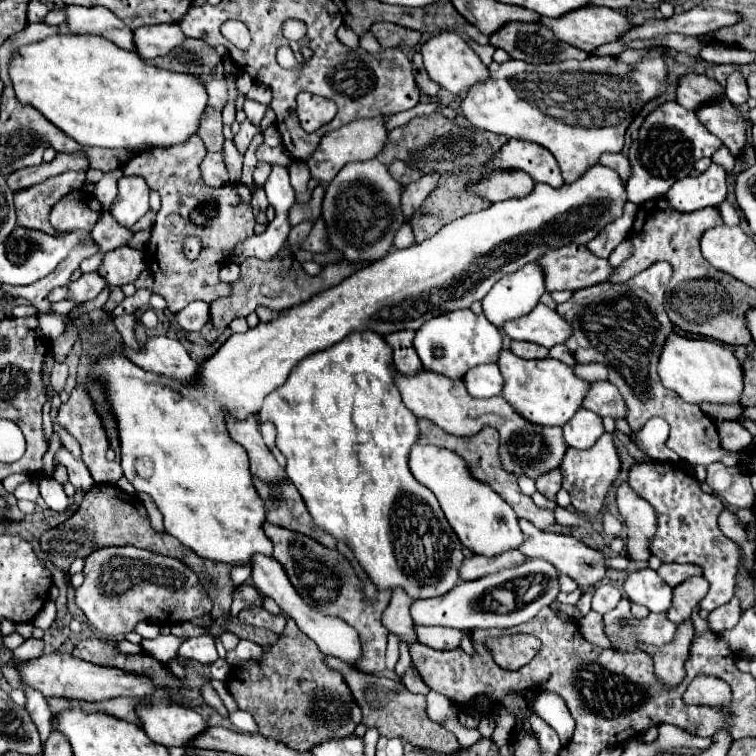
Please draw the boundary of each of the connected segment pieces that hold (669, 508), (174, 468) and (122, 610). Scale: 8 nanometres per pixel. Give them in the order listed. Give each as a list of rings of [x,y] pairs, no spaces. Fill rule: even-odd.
[[[641,461],[629,469],[629,485],[639,497],[647,499],[657,511],[657,533],[651,543],[651,553],[663,563],[697,563],[709,581],[709,593],[699,603],[701,609],[713,611],[733,597],[735,573],[739,567],[739,549],[719,529],[719,515],[725,509],[717,495],[701,491],[689,471],[679,469],[677,463]]]
[[[601,163],[591,165],[577,181],[563,183],[557,189],[545,183],[535,183],[533,193],[525,197],[497,201],[483,211],[459,217],[447,223],[427,241],[405,249],[391,249],[383,259],[355,271],[339,285],[333,285],[313,295],[309,301],[277,313],[273,321],[261,321],[257,327],[245,333],[233,333],[217,349],[217,353],[197,363],[197,377],[189,385],[179,385],[177,381],[181,391],[171,387],[175,381],[169,381],[169,377],[157,377],[157,373],[149,373],[139,365],[133,365],[133,361],[121,353],[99,357],[91,365],[91,375],[97,383],[101,383],[105,401],[117,423],[123,475],[137,491],[153,497],[163,515],[165,533],[177,537],[199,557],[231,565],[247,565],[255,553],[273,555],[273,545],[263,531],[265,507],[251,483],[245,449],[241,449],[241,445],[229,437],[227,417],[243,421],[249,415],[257,415],[263,399],[287,381],[289,373],[299,361],[303,361],[303,357],[339,343],[349,333],[373,331],[379,335],[389,335],[401,329],[417,331],[425,321],[441,315],[443,311],[449,313],[469,307],[473,301],[481,301],[503,275],[517,271],[533,259],[539,259],[547,253],[547,247],[559,249],[571,243],[587,245],[605,229],[605,225],[623,215],[625,203],[625,183],[621,177],[617,177],[615,169]]]
[[[109,547],[97,549],[85,559],[83,575],[83,585],[75,589],[75,605],[97,631],[111,637],[133,631],[141,621],[171,627],[211,613],[211,601],[197,575],[179,559],[169,559],[137,547]]]

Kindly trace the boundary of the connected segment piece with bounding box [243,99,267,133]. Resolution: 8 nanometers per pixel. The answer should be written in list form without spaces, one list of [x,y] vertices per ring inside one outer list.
[[[245,99],[245,107],[243,107],[243,111],[245,111],[247,119],[253,121],[253,125],[257,125],[259,133],[263,133],[263,129],[261,129],[261,121],[263,121],[263,117],[265,117],[267,105],[263,105],[263,103],[259,103],[259,101],[253,101],[253,99]]]

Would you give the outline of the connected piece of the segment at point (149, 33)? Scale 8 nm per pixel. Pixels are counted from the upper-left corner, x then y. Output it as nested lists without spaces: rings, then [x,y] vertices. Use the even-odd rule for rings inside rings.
[[[177,23],[141,27],[135,29],[133,35],[135,35],[135,51],[141,59],[161,57],[185,41],[185,35]]]

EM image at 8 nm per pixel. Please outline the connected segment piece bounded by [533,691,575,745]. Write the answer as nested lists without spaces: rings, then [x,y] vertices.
[[[543,691],[535,697],[533,701],[533,709],[537,715],[541,715],[561,737],[561,743],[567,745],[573,729],[575,729],[575,721],[565,705],[565,701],[561,701],[559,693],[551,693],[551,691]]]

